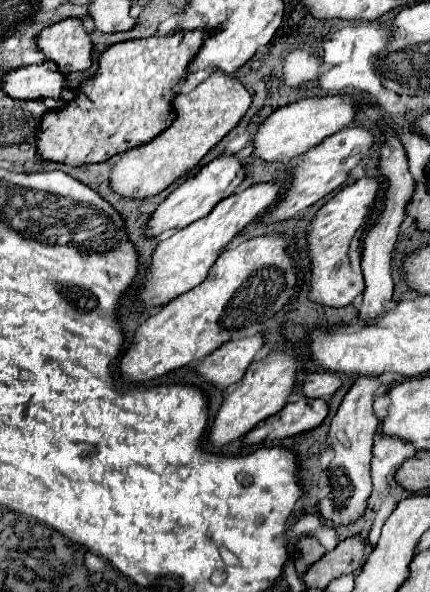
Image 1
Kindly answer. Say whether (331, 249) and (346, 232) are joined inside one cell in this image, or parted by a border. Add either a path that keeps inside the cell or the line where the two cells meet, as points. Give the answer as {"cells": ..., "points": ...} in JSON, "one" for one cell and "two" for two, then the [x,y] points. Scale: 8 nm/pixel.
{"cells":"one","points":[[332,250]]}

